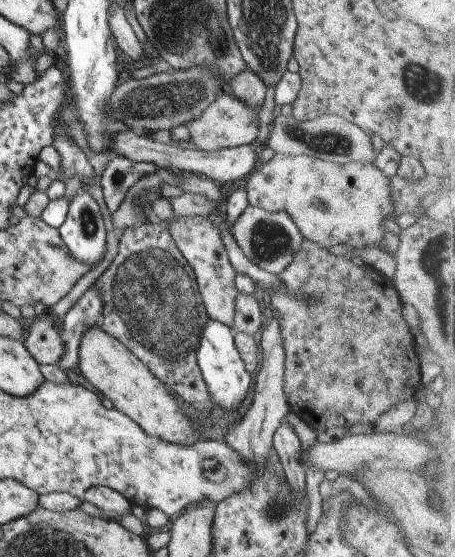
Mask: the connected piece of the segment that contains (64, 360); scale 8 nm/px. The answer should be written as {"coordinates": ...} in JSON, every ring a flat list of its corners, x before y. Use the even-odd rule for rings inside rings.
{"coordinates":[[91,285,67,311,60,324,59,336,64,349,57,363,58,369,72,369,77,361,77,349,81,333,88,327,99,323,102,302,99,293]]}

